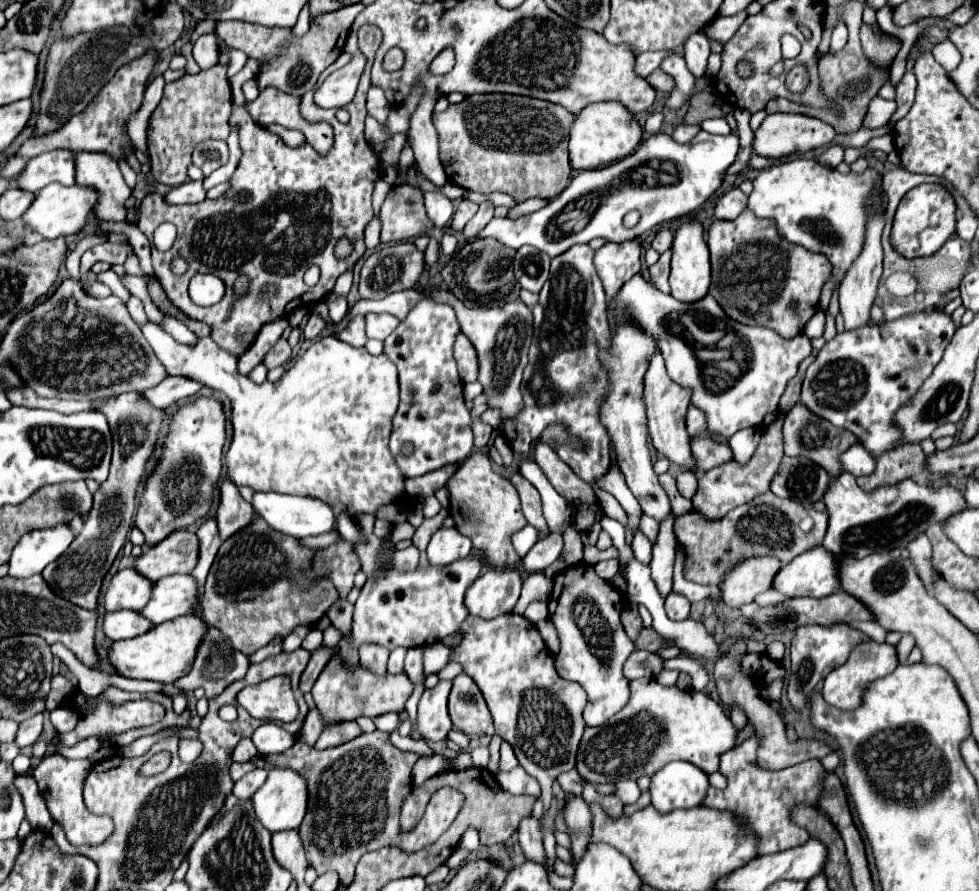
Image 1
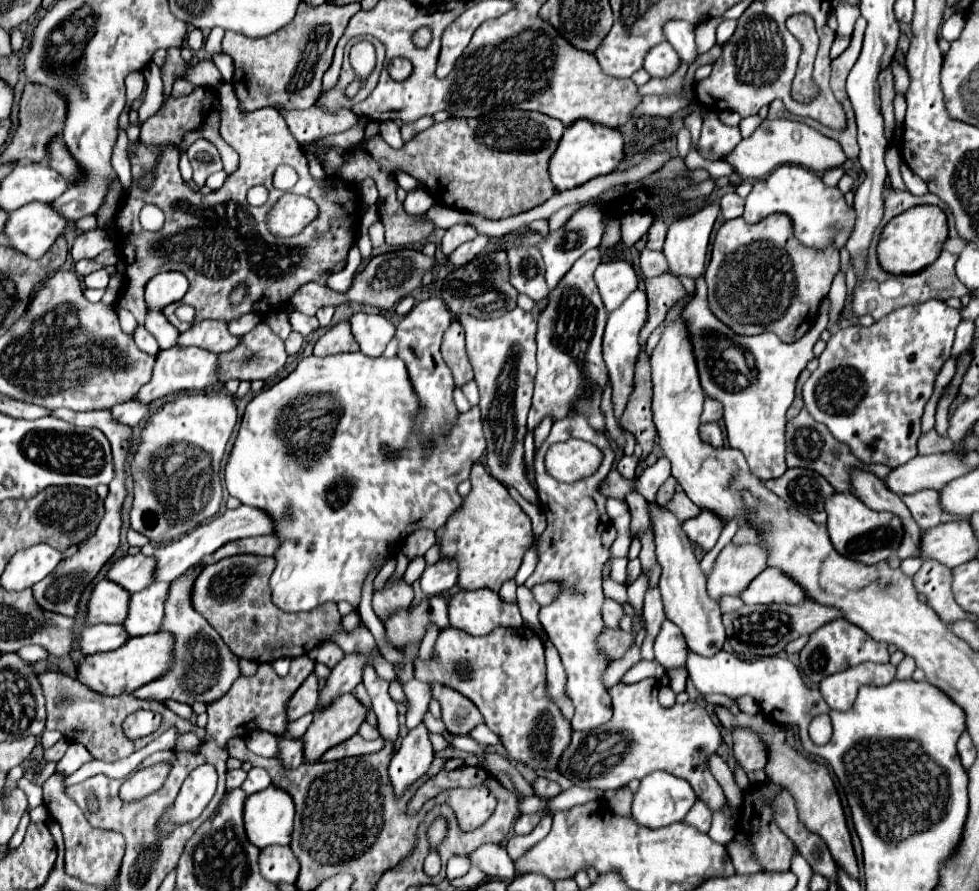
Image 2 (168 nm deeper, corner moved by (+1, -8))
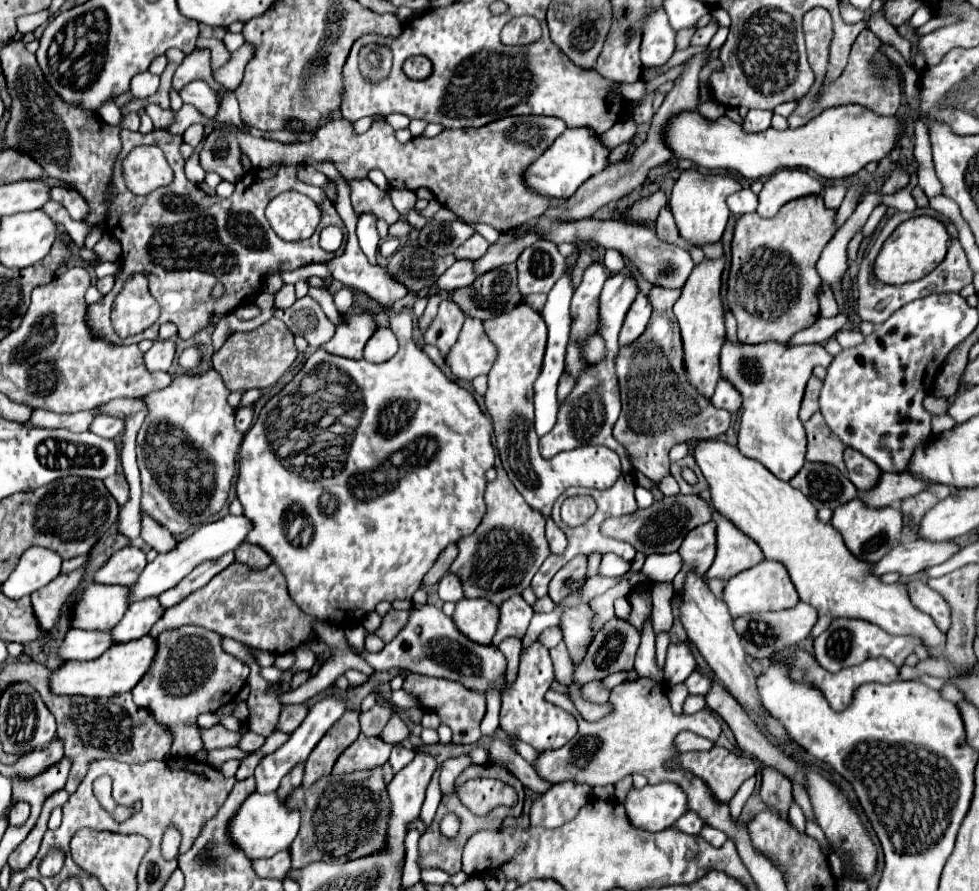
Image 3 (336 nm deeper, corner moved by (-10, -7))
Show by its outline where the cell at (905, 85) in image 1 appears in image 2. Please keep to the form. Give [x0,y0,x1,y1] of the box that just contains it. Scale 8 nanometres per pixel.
[889,61,911,95]

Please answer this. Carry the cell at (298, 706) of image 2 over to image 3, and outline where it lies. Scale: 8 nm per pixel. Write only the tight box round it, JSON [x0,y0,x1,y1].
[274,704,308,734]

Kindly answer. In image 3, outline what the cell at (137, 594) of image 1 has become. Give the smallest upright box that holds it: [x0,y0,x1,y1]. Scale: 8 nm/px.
[70,584,126,630]

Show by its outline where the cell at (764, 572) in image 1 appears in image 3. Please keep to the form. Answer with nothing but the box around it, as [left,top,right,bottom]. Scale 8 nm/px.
[706,510,764,580]

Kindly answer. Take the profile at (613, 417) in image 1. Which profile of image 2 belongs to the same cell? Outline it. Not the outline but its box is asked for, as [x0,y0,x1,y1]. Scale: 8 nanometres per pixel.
[649,503,725,657]

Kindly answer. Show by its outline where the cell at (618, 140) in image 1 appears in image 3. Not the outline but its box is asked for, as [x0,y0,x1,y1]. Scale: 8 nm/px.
[524,128,608,200]

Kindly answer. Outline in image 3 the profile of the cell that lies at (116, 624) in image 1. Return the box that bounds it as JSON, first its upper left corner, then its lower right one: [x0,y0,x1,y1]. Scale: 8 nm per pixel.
[58,628,112,662]

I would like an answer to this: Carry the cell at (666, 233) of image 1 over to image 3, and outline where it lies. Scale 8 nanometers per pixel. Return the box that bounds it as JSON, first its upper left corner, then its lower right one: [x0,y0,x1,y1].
[656,208,680,242]

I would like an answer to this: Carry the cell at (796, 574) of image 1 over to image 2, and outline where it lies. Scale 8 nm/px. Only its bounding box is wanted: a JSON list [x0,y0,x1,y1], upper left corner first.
[741,567,807,605]

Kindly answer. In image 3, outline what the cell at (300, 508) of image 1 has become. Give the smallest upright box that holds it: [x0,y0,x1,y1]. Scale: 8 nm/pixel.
[128,516,250,604]

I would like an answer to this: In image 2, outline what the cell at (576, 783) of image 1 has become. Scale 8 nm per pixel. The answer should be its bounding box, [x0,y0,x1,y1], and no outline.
[533,777,561,797]

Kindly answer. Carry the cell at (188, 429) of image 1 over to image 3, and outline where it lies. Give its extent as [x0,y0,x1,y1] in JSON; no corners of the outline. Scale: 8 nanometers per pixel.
[138,370,242,534]

